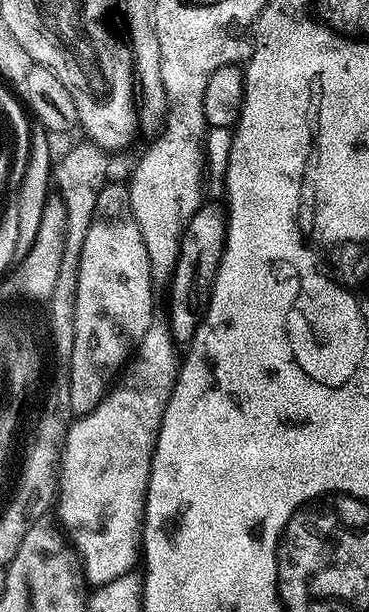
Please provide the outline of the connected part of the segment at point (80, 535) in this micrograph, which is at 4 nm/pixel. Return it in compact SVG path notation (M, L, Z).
M155 320L149 325L143 340L138 342L135 357L124 367L116 385L90 414L80 415L69 426L65 449L61 452L55 514L57 510L60 529L81 561L81 572L86 583L111 582L132 571L142 557L141 523L145 521L145 493L149 487L155 435L161 427L165 402L175 388L178 369L178 343L170 336L168 325Z

